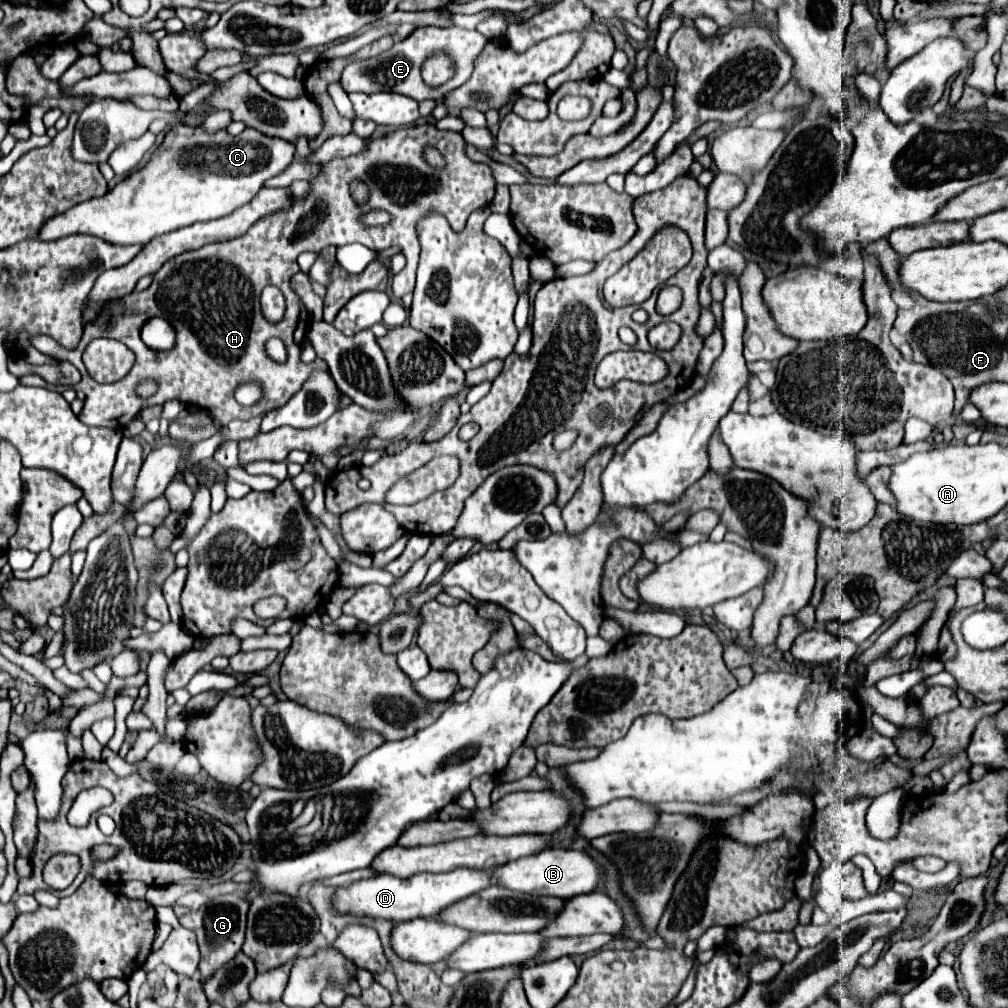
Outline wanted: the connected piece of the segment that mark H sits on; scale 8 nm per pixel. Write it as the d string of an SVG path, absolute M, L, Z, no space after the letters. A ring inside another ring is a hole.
M433 125L401 127L401 129L397 129L397 131L393 131L385 137L377 137L377 139L369 141L369 145L365 147L365 153L357 153L353 157L343 157L343 159L339 157L339 159L333 159L329 163L323 163L321 173L311 181L311 191L305 197L305 201L293 199L293 205L289 209L283 209L281 213L273 213L273 215L257 221L257 225L253 225L253 229L249 229L249 233L245 233L243 237L235 237L235 239L229 239L229 241L223 241L223 243L211 243L211 245L205 245L197 251L187 251L187 253L181 253L181 255L169 259L155 273L153 283L149 285L149 289L145 289L143 293L131 293L129 297L125 297L121 301L107 303L101 317L97 321L85 325L85 333L83 333L83 339L77 345L77 349L67 350L48 335L32 337L31 345L39 349L41 353L49 353L53 357L59 357L63 361L73 363L81 371L83 379L77 385L77 389L81 389L85 393L85 407L83 407L79 419L89 427L109 427L109 429L123 431L123 427L127 427L129 421L135 419L135 415L139 413L141 407L155 405L155 403L165 403L169 399L179 399L183 403L191 403L199 409L205 409L215 419L215 425L219 425L219 427L225 427L233 419L251 419L251 417L261 415L263 411L283 407L297 393L297 389L301 389L301 385L309 379L311 371L327 369L327 365L321 363L321 361L305 365L299 359L301 345L303 345L303 339L305 339L305 331L311 323L311 315L307 313L305 305L301 303L297 293L289 287L291 275L295 275L299 271L299 265L297 265L299 253L303 253L303 251L319 253L323 247L329 247L329 245L341 247L341 245L347 245L347 243L361 243L361 245L371 247L371 249L401 245L403 255L406 258L406 266L392 277L393 299L399 301L403 295L413 293L413 289L415 289L415 269L417 269L417 261L419 261L417 221L421 221L423 215L433 211L433 213L443 215L449 221L449 225L453 225L455 231L461 231L465 227L467 217L471 215L471 211L489 205L495 197L495 179L491 175L491 169L487 165L477 165L477 163L471 163L469 159L465 159L463 145L465 145L465 141L459 133L439 131ZM423 145L433 145L445 155L447 167L443 171L435 171L433 167L423 163L423 155L421 155ZM355 179L363 181L369 187L369 201L363 203L363 205L357 205L353 195L351 195L351 181L355 181ZM373 207L383 207L385 211L389 211L393 215L391 227L363 227L359 223L359 217L363 213L371 211ZM267 285L279 287L285 295L285 301L287 301L285 317L279 323L269 323L261 315L259 295L261 295L263 287L267 287ZM159 315L163 319L167 319L177 331L175 349L163 351L163 353L149 349L141 341L143 323L149 321L151 317L159 317ZM97 337L119 339L123 345L127 345L135 353L135 365L131 367L131 371L119 383L99 385L85 371L85 365L81 361L81 353L89 345L89 341L93 341ZM271 337L279 337L279 339L285 341L287 351L289 351L289 359L287 359L285 365L277 365L265 355L263 347L265 347L265 341L271 339ZM143 379L157 379L159 381L157 393L153 393L149 399L139 397L137 391L135 391L137 383L143 381ZM245 381L257 381L261 385L263 399L257 405L243 407L235 401L233 391L237 389L237 385L241 385Z

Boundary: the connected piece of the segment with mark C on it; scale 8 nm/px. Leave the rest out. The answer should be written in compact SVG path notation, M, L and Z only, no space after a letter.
M173 125L165 131L163 143L155 147L151 159L143 169L119 181L103 197L87 199L67 209L65 213L51 217L51 221L43 225L39 239L55 241L69 235L93 235L117 245L131 245L131 243L145 245L157 235L193 225L197 221L211 221L225 217L233 213L237 207L249 203L269 177L281 173L293 161L293 151L295 151L293 143L281 141L277 137L267 137L263 133L257 133L257 129L249 129L249 127L245 127L245 131L241 131L239 135L229 135L225 129L209 133L203 127Z

